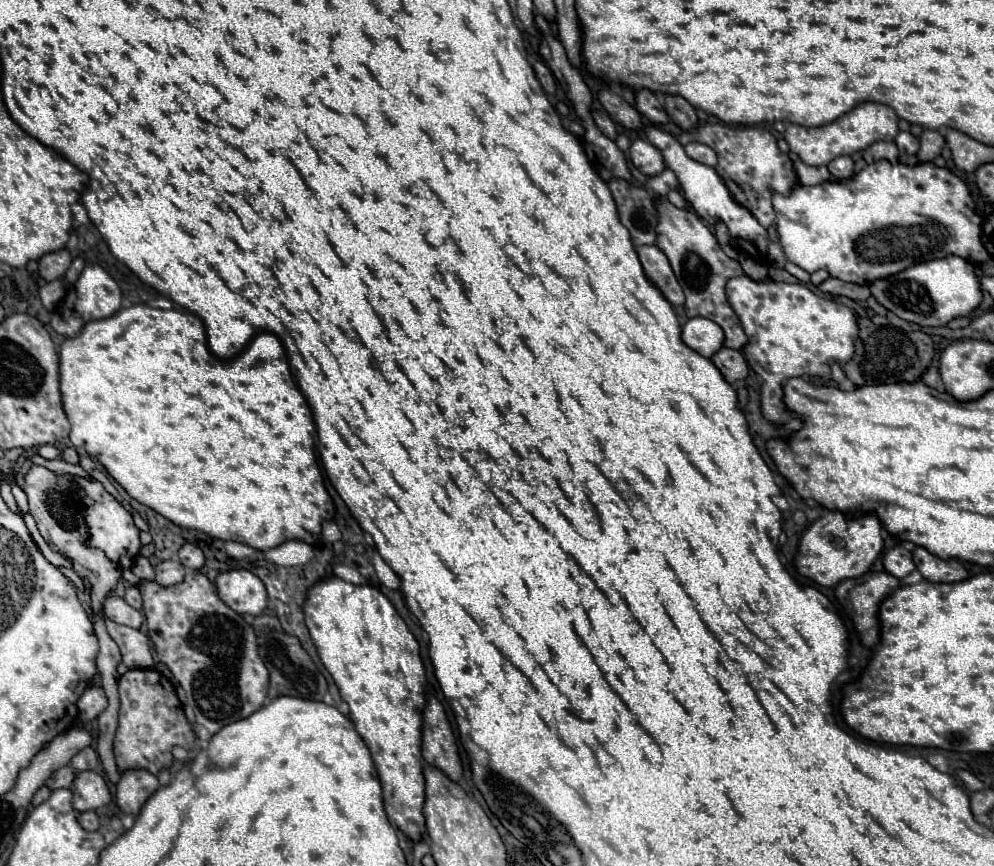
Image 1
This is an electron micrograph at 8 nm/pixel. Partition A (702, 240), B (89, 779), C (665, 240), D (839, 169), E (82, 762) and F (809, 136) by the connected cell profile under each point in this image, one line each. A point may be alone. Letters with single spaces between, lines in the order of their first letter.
A C
B
D
E
F

